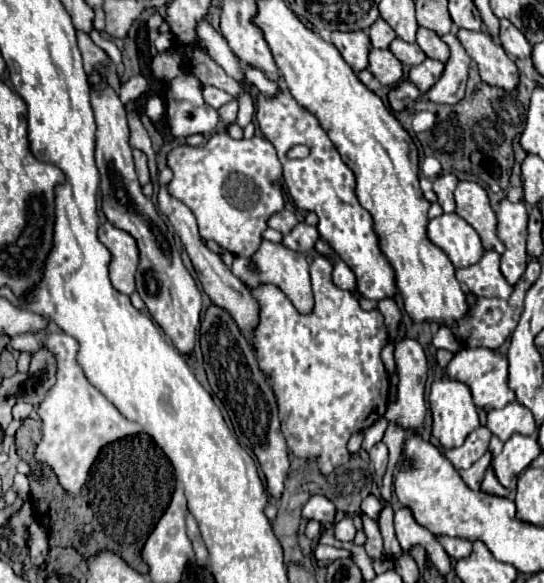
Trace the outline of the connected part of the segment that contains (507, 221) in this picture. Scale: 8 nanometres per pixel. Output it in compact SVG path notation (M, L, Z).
M500 200L498 216L498 238L504 242L506 252L502 254L502 274L510 284L516 284L526 270L526 222L528 212L524 200L510 202Z

